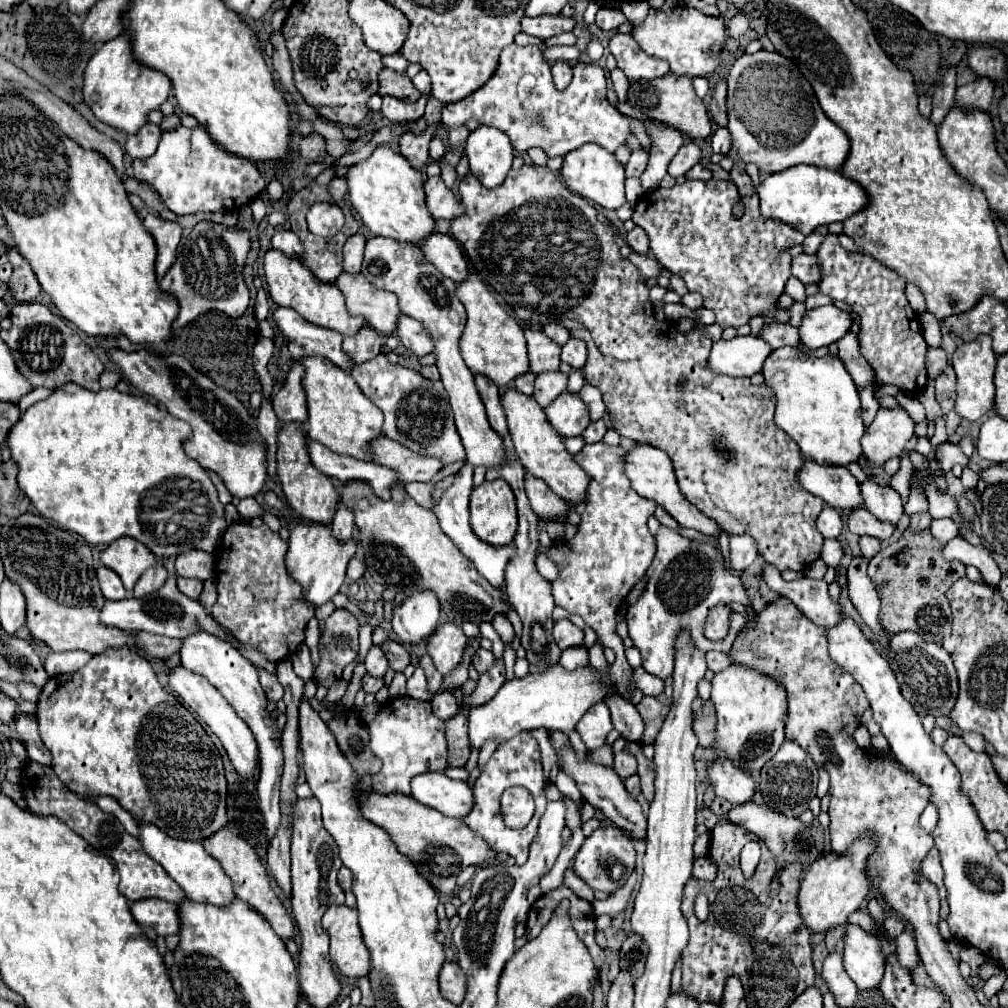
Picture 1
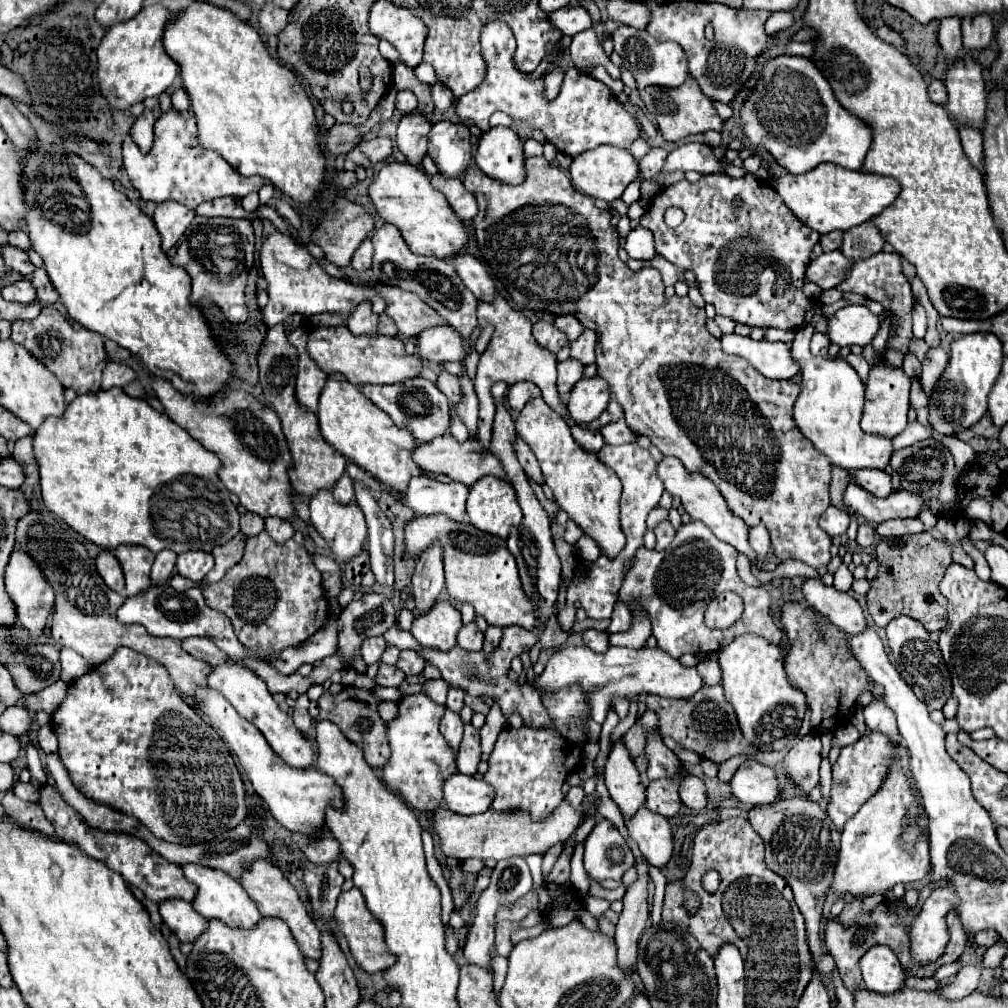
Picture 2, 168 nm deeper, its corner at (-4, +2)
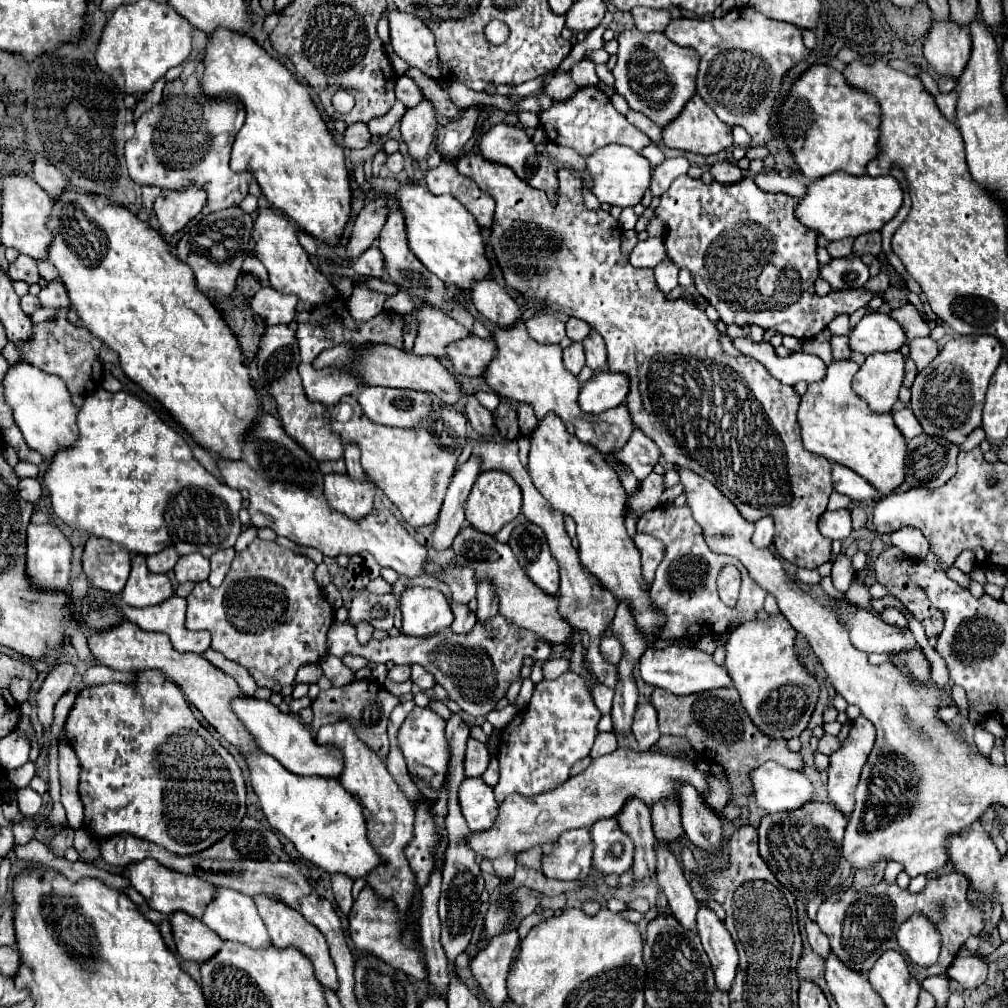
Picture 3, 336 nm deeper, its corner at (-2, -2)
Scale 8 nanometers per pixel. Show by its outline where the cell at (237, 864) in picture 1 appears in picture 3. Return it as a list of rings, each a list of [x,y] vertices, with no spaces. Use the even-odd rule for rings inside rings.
[[[256,897],[256,907],[258,913],[264,921],[264,925],[268,927],[268,933],[272,937],[272,943],[278,949],[286,949],[286,947],[296,947],[298,951],[302,951],[314,965],[314,973],[318,977],[318,981],[332,991],[338,991],[338,977],[336,977],[336,967],[332,965],[330,953],[328,953],[328,945],[324,935],[308,921],[304,921],[304,917],[300,917],[300,913],[296,913],[294,909],[288,909],[288,905],[280,905],[278,901],[268,901],[268,897]]]

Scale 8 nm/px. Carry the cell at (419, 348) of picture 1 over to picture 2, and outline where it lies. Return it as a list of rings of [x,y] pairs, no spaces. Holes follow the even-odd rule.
[[[434,325],[424,329],[416,337],[418,357],[426,363],[444,363],[444,361],[460,361],[470,351],[470,343],[464,343],[454,329],[448,325]]]

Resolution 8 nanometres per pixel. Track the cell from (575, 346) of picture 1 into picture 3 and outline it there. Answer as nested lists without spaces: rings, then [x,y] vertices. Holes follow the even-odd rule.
[[[592,331],[584,339],[584,347],[586,347],[586,365],[594,371],[602,371],[606,365],[606,345],[602,337],[596,331]]]

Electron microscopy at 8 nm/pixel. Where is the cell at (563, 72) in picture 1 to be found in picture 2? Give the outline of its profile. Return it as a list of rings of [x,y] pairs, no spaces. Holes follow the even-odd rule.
[[[558,67],[558,69],[554,69],[552,73],[546,75],[546,97],[548,99],[556,97],[556,93],[562,87],[562,81],[564,81],[564,69],[562,67]]]

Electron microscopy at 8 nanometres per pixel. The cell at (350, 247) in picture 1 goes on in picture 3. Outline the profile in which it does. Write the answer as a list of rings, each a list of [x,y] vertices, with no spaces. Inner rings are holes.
[[[376,245],[366,249],[356,261],[354,261],[354,271],[364,277],[374,277],[382,279],[384,275],[384,257]]]

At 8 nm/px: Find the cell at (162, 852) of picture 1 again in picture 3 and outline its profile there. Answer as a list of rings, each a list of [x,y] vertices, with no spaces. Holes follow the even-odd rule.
[[[218,889],[216,891],[216,901],[212,901],[208,905],[208,909],[204,911],[202,923],[208,925],[212,931],[216,931],[226,941],[236,941],[236,943],[248,945],[252,949],[266,949],[266,947],[272,945],[270,935],[266,931],[266,925],[264,925],[264,921],[258,915],[254,899],[246,897],[242,893],[236,893],[232,889],[230,891],[228,889]]]

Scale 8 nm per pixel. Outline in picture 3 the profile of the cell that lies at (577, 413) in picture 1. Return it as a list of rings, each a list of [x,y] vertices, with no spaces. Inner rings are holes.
[[[600,371],[580,391],[578,403],[584,413],[602,413],[626,401],[630,383],[626,373]]]

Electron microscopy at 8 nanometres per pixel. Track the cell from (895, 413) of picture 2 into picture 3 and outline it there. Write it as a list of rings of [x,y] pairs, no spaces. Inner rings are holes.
[[[900,351],[872,353],[866,357],[864,365],[854,375],[852,389],[864,401],[868,401],[872,411],[884,413],[892,411],[892,405],[898,401],[902,379],[904,355]]]

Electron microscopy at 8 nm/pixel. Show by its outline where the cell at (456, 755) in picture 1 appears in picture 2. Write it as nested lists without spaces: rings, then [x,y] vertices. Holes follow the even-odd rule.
[[[472,723],[464,725],[464,737],[462,743],[458,747],[458,755],[456,755],[456,763],[458,763],[458,771],[464,775],[474,775],[480,763],[480,735],[478,729],[472,727]]]

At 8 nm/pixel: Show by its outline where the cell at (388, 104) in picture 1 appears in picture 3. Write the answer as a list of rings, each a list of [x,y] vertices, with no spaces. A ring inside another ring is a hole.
[[[398,77],[396,99],[400,99],[406,107],[414,107],[424,99],[424,95],[422,95],[422,89],[410,77]]]

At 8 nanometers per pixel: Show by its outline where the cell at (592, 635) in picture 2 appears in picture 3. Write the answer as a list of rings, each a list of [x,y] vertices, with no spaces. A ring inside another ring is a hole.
[[[606,637],[602,641],[602,653],[604,653],[604,657],[608,661],[612,661],[616,665],[622,659],[622,645],[620,645],[620,641],[616,637]]]

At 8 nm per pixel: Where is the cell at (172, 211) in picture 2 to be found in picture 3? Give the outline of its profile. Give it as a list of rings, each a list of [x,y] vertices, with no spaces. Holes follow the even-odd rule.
[[[188,185],[180,191],[164,189],[154,201],[154,213],[162,231],[166,235],[180,231],[192,217],[200,213],[206,197],[206,189],[200,185]]]

